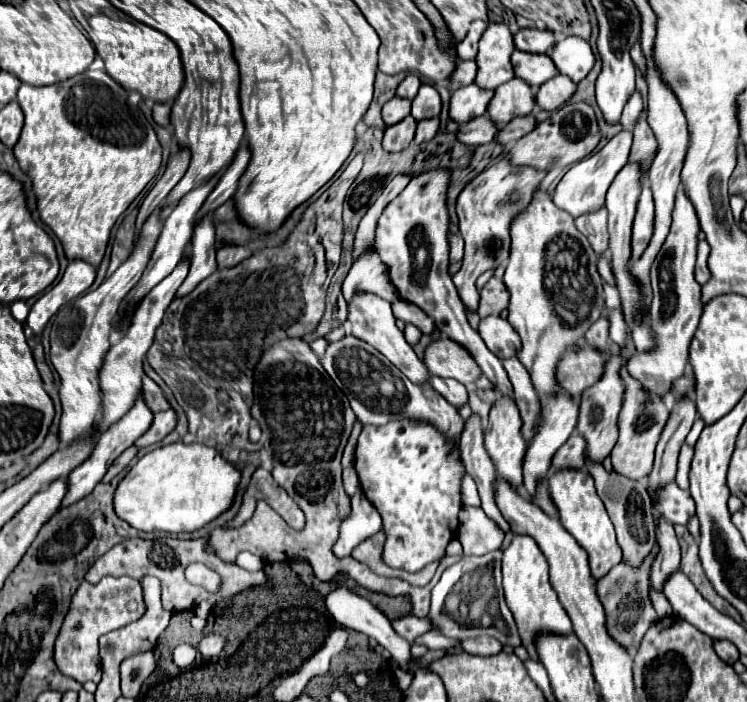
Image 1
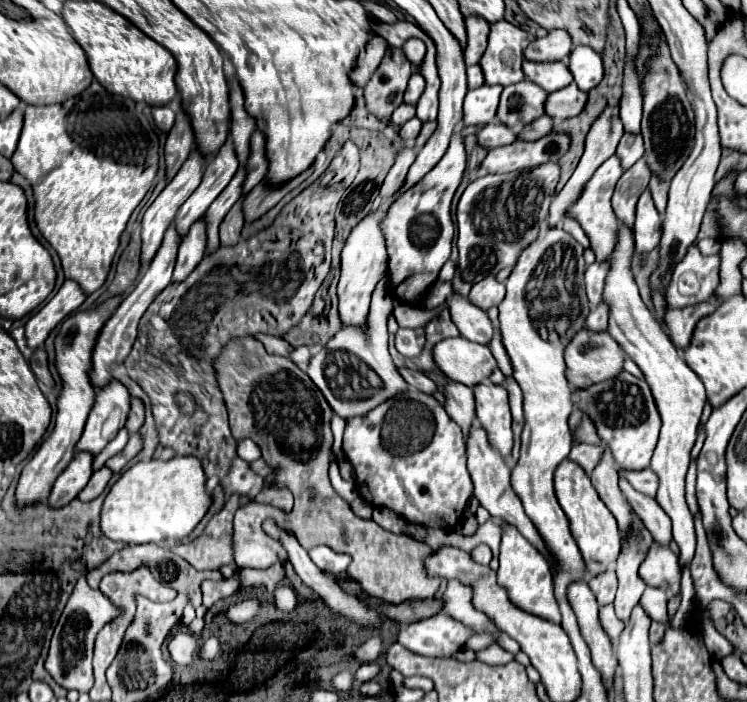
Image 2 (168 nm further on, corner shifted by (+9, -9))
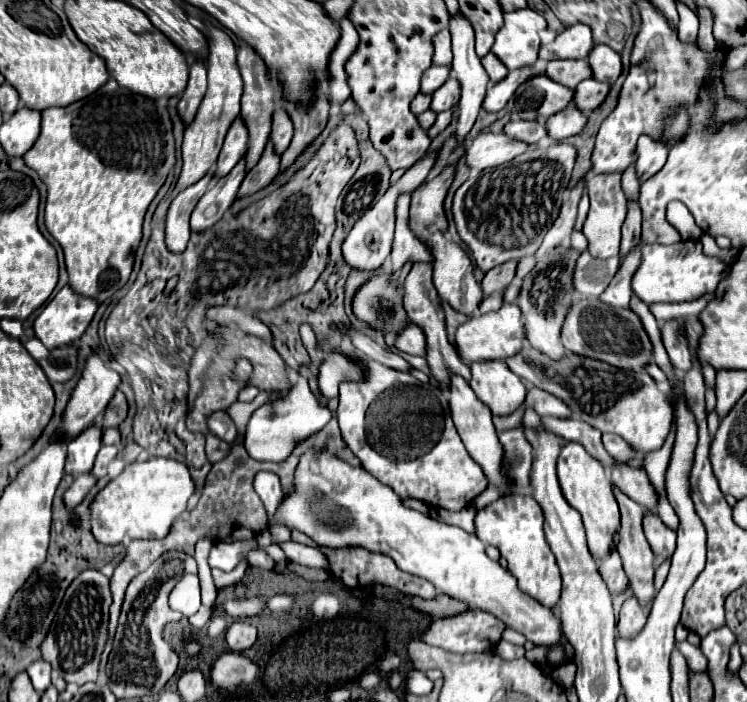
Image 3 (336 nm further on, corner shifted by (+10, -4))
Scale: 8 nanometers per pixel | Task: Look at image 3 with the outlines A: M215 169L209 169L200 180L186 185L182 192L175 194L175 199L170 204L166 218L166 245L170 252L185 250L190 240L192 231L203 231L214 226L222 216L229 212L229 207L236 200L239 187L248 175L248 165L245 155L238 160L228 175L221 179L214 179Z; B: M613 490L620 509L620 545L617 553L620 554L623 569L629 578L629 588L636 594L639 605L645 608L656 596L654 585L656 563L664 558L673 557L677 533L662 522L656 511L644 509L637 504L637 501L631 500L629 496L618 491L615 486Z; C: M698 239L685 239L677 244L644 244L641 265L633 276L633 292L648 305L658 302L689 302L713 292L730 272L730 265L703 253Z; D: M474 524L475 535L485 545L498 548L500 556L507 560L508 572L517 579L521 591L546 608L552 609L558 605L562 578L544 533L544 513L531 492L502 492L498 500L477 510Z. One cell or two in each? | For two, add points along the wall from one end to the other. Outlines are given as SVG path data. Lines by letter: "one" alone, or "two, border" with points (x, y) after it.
A: two, border (214, 179), (192, 209), (189, 219), (191, 231)
B: two, border (644, 509), (641, 514), (641, 530), (657, 561)
C: one
D: one

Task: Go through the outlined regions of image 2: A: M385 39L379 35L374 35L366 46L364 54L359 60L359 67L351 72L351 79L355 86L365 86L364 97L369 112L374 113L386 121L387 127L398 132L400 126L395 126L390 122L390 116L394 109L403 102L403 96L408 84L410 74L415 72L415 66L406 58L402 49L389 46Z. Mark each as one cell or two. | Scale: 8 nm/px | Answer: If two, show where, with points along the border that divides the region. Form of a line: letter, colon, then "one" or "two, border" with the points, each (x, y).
A: two, border (389, 46), (377, 66), (364, 85)

